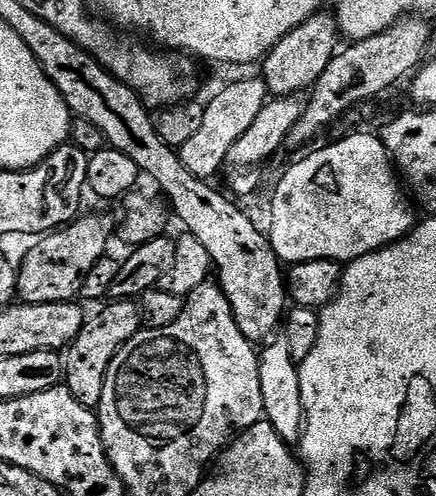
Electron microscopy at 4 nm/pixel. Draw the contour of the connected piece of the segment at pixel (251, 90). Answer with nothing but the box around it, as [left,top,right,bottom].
[178,77,270,180]

